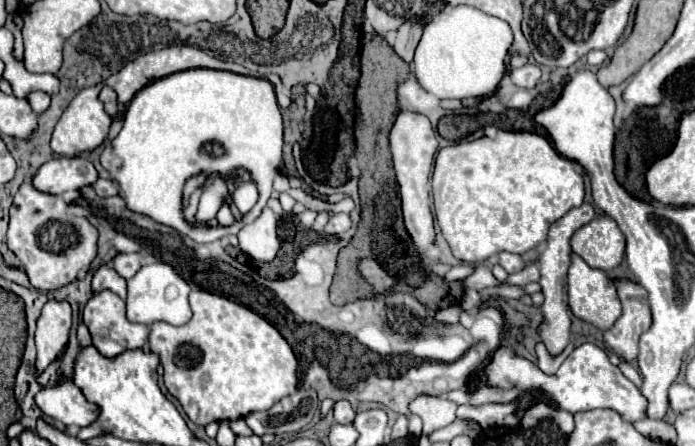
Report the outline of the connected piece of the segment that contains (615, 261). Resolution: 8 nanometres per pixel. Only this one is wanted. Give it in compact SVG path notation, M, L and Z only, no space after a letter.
M597 216L573 234L571 248L591 268L611 270L623 260L625 236L613 218Z

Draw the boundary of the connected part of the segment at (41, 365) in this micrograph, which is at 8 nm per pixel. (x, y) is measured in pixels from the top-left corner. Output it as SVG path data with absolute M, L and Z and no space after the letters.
M49 300L43 306L43 312L37 320L35 344L37 344L37 360L35 372L41 374L49 364L57 360L63 352L71 330L71 306L67 302Z

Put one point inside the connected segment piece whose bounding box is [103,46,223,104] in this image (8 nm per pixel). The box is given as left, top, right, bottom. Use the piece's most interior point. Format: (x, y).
(132, 77)

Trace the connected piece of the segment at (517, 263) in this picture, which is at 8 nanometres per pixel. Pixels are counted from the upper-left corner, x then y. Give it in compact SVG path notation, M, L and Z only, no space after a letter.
M509 252L497 254L497 264L501 264L509 274L513 274L525 266L525 262L521 260L519 254L509 254Z

